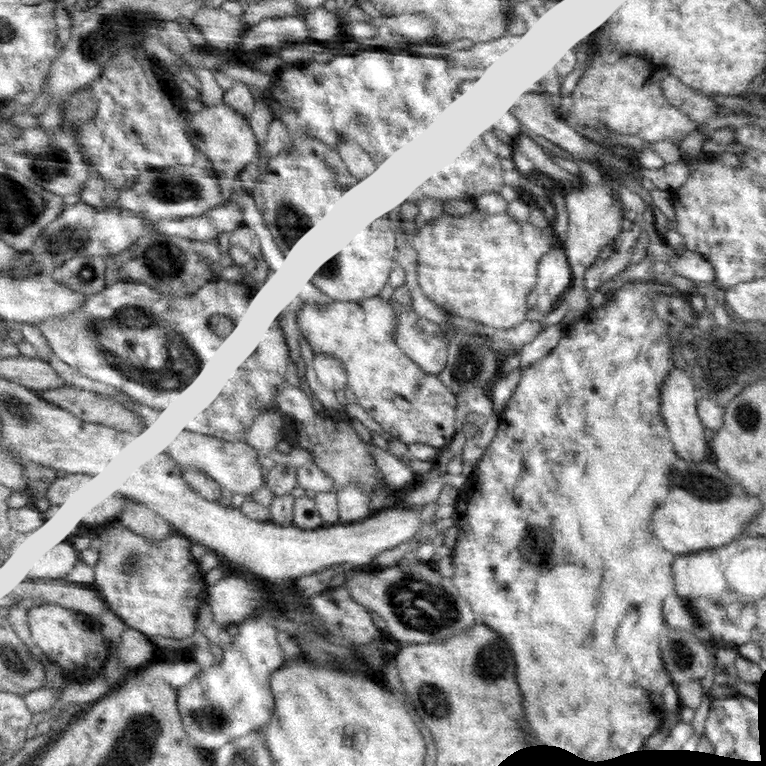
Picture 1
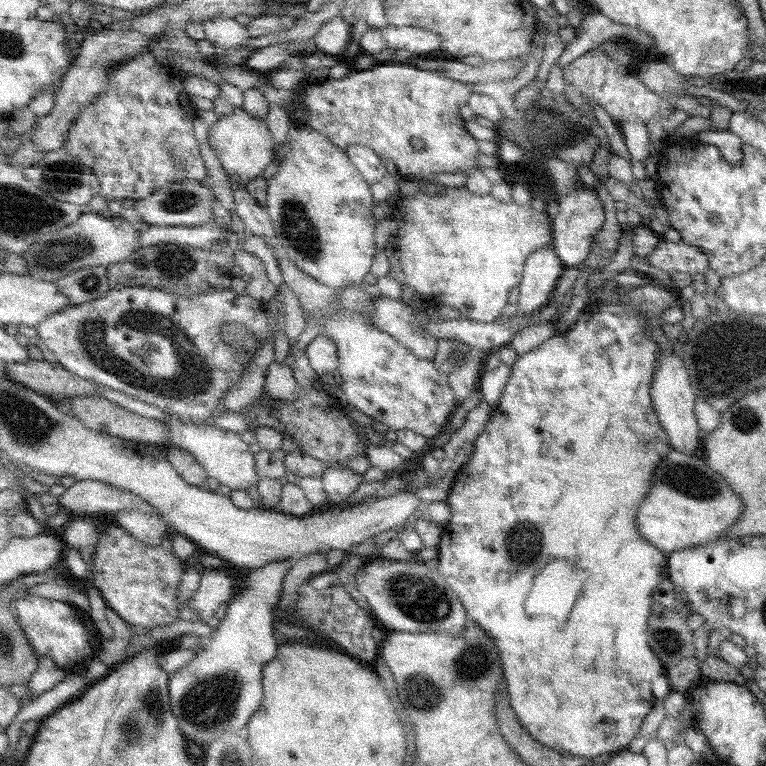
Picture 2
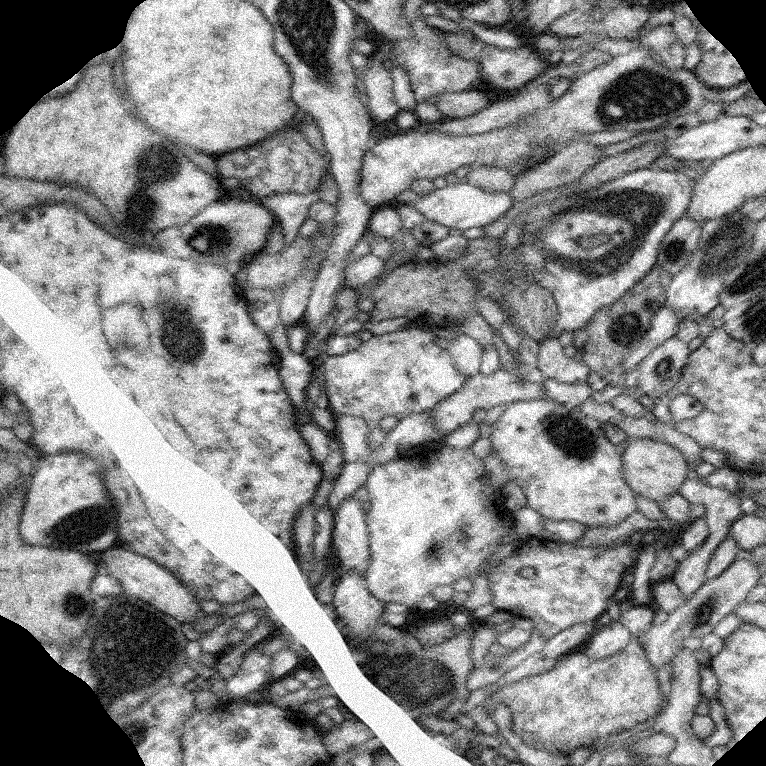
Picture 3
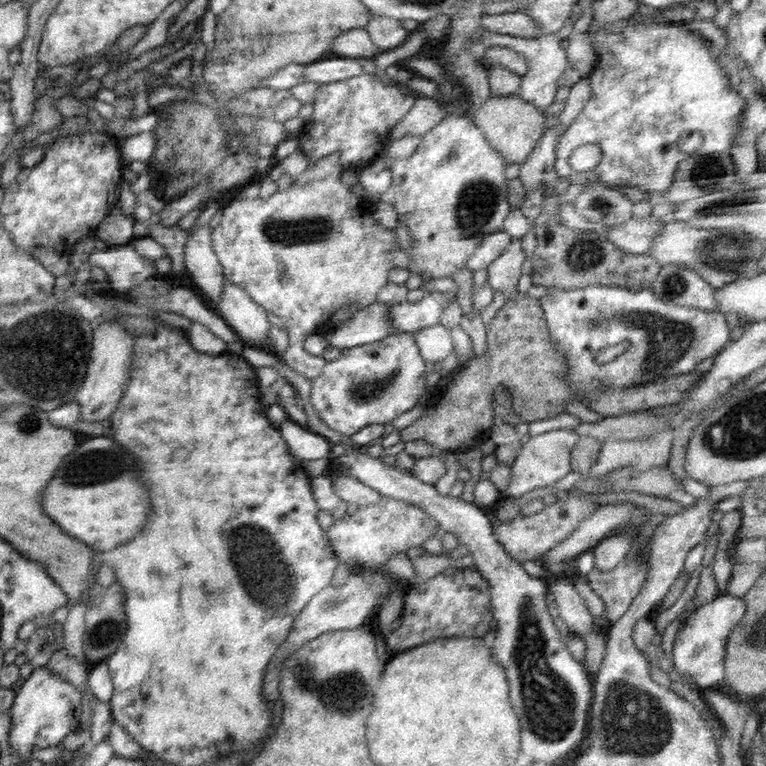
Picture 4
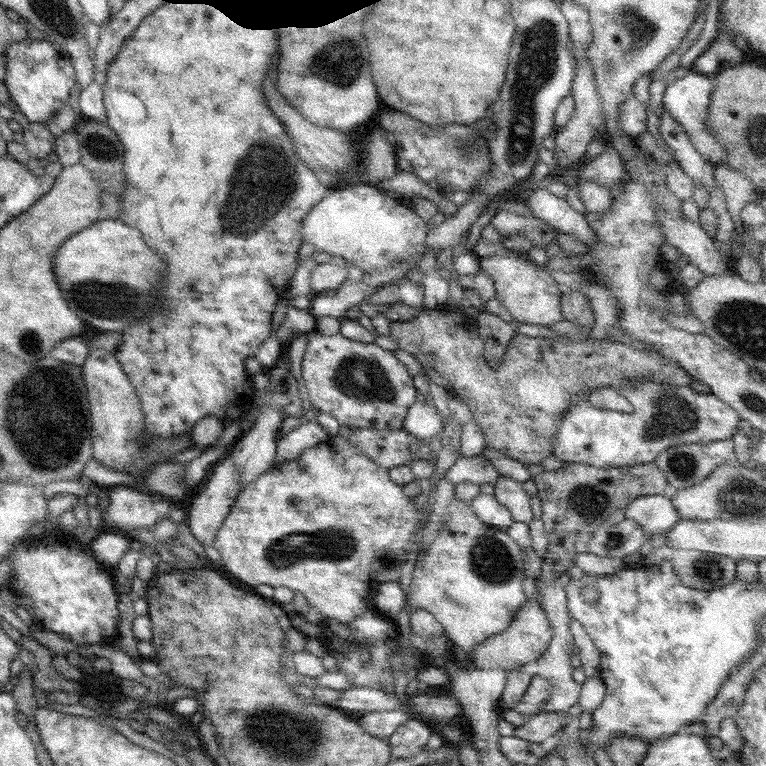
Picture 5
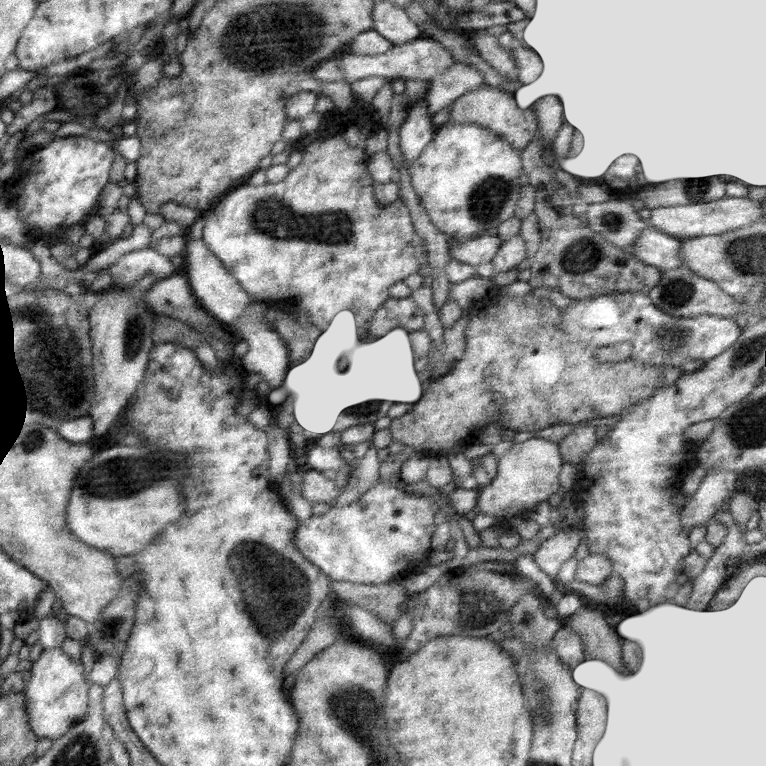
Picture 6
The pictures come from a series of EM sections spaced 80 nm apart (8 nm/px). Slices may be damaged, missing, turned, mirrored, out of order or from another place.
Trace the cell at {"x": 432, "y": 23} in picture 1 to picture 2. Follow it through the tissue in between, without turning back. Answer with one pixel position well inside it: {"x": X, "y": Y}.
{"x": 416, "y": 40}

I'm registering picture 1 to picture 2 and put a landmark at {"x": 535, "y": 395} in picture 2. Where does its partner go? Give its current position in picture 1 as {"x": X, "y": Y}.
{"x": 544, "y": 404}

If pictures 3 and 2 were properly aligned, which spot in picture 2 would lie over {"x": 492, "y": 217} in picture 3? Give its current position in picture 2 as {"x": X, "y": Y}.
{"x": 214, "y": 432}

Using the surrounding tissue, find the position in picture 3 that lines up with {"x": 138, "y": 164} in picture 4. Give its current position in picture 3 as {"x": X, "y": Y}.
{"x": 335, "y": 723}

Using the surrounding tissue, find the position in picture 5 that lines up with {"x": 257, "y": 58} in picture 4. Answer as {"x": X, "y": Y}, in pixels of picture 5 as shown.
{"x": 273, "y": 715}

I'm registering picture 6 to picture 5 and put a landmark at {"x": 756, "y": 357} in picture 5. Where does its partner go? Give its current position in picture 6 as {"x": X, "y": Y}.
{"x": 756, "y": 394}

